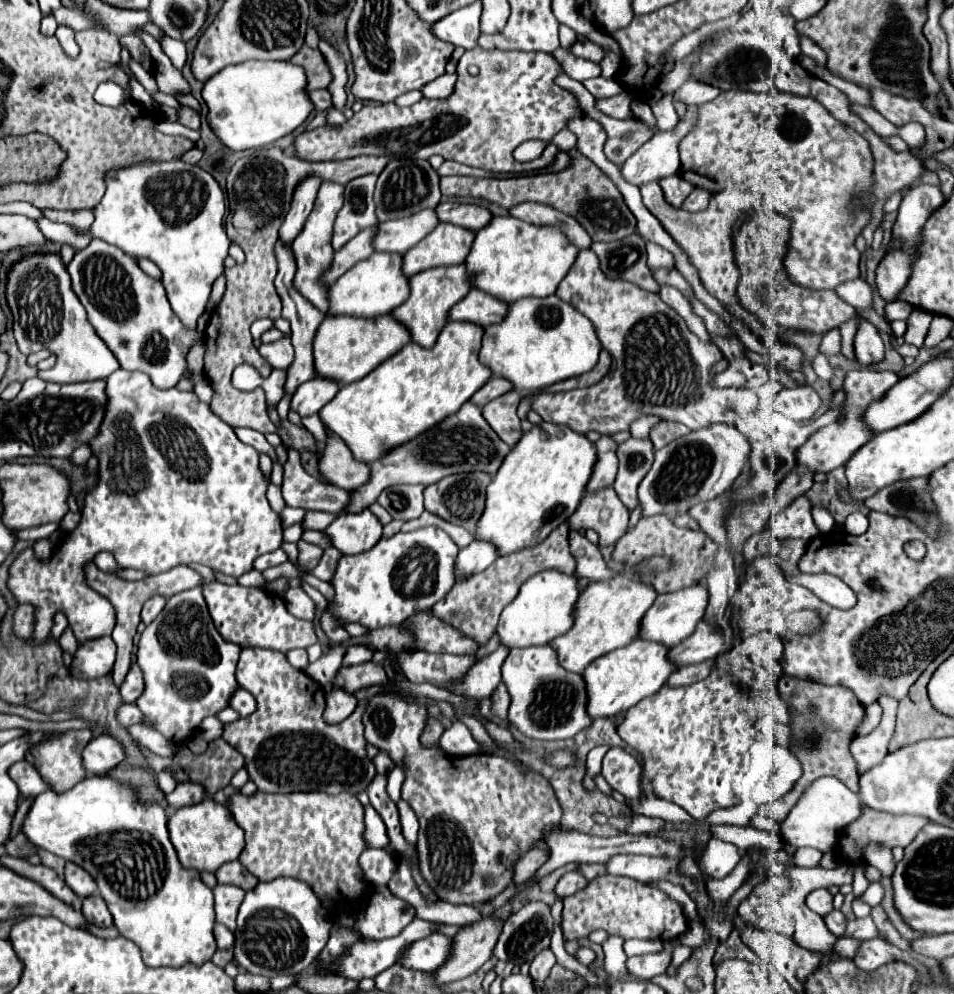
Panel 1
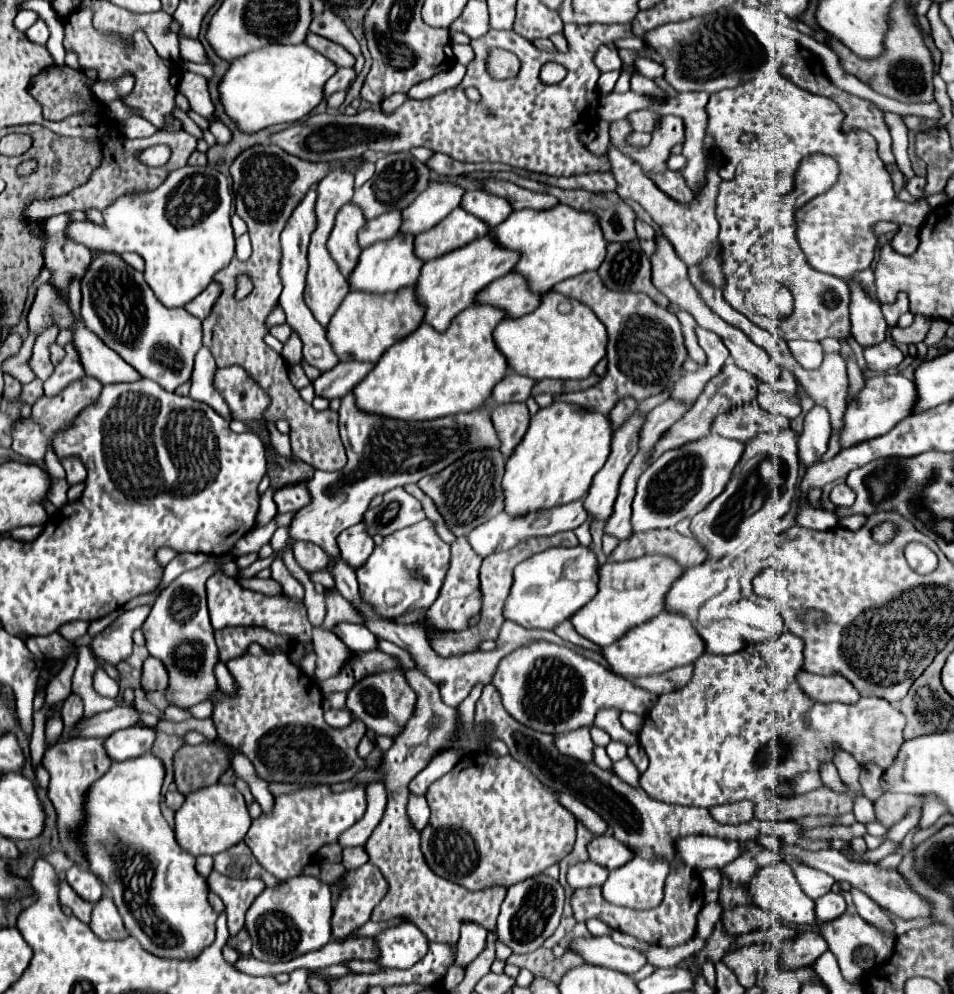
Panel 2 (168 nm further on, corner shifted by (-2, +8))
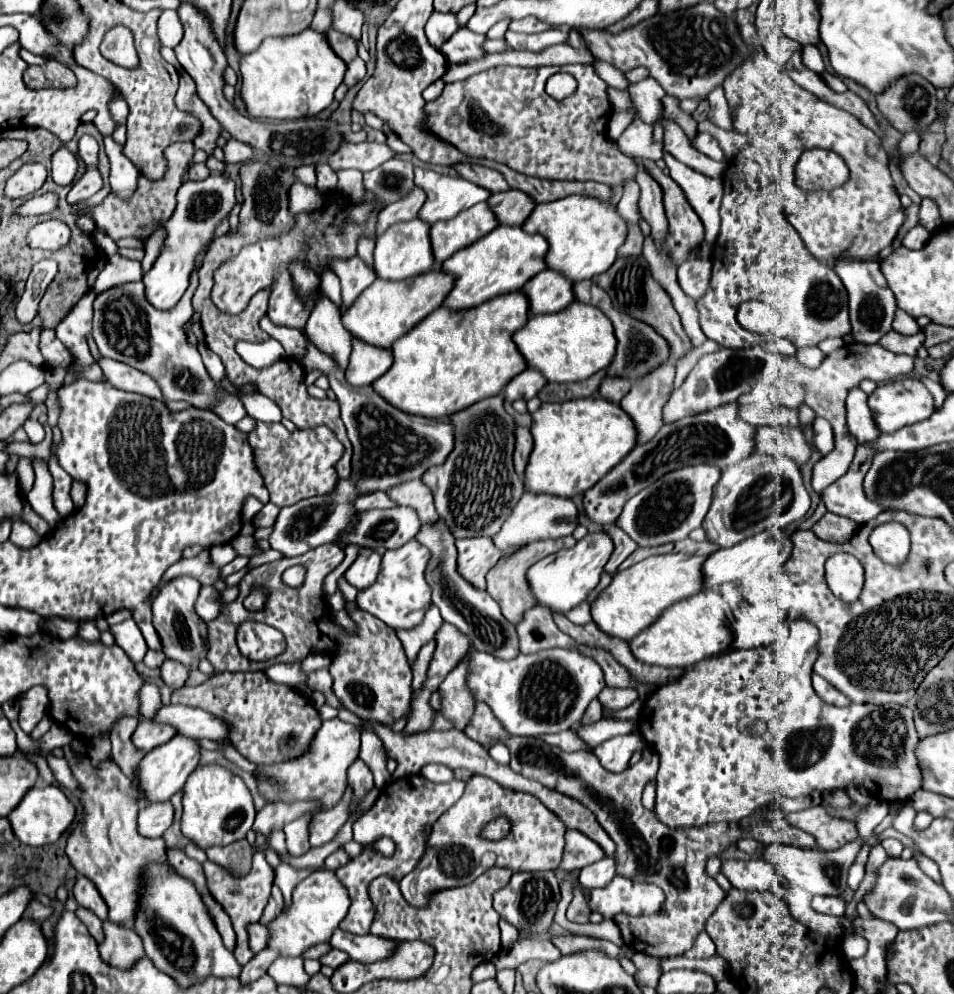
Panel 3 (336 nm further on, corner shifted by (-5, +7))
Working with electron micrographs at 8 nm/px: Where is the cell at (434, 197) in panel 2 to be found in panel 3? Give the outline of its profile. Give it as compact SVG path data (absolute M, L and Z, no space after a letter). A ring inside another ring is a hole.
M416 167L416 185L424 189L426 201L420 207L418 219L424 219L424 223L434 225L436 221L452 219L462 209L468 209L476 203L482 203L490 197L490 191L462 179L462 177L450 177L440 175L430 169Z

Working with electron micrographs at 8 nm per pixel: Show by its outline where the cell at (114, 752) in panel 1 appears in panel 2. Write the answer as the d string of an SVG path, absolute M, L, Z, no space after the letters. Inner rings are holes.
M135 726L127 730L117 730L109 738L105 738L105 748L113 760L129 760L143 756L151 750L155 742L155 730L149 726Z

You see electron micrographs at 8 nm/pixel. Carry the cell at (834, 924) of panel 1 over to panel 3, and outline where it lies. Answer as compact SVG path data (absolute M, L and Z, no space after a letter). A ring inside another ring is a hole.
M814 897L812 907L824 915L844 915L846 901L842 897Z

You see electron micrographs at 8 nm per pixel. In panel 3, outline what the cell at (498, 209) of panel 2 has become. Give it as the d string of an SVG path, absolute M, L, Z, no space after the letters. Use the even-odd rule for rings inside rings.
M510 189L504 193L494 193L488 197L488 207L496 215L500 225L522 225L532 213L536 203L522 191Z

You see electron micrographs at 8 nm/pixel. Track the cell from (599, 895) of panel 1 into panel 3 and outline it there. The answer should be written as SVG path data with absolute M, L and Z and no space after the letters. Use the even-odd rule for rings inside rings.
M478 705L476 707L476 713L474 713L470 725L466 727L466 735L470 739L478 741L486 750L489 750L494 743L504 743L510 749L510 755L512 755L512 761L510 761L512 771L516 771L516 773L520 773L520 775L524 775L528 779L534 779L534 781L538 781L538 783L542 783L542 785L546 785L550 789L556 789L562 795L578 799L582 805L586 805L596 815L602 829L616 843L616 853L614 853L616 871L626 873L628 877L632 877L636 881L652 881L652 883L656 883L656 885L660 885L664 889L666 905L662 907L660 913L650 915L650 917L630 917L630 915L618 913L614 917L614 923L620 927L624 943L628 947L636 949L638 953L646 953L646 955L662 959L662 957L682 955L694 945L696 935L704 931L706 919L716 911L716 905L720 905L720 901L726 895L720 889L720 885L712 877L706 875L706 863L708 863L710 857L718 857L722 851L726 851L730 845L738 843L740 839L752 837L752 839L756 839L760 843L766 843L766 845L770 845L770 843L792 843L796 847L820 849L816 845L816 839L810 833L806 835L804 831L790 827L784 819L758 819L756 823L750 823L746 827L740 827L736 823L736 825L702 825L700 829L668 829L668 825L656 821L656 813L648 811L642 805L642 789L648 783L648 779L654 779L654 775L658 771L658 757L656 757L656 751L652 747L646 747L642 751L640 761L636 765L632 765L628 771L624 771L624 773L608 773L608 771L602 769L602 765L600 765L600 761L596 759L594 753L588 753L588 751L566 753L560 747L548 745L538 737L536 739L534 737L516 737L516 735L508 733L500 725L500 721L496 721L496 717L492 717L492 711L488 709L488 705Z

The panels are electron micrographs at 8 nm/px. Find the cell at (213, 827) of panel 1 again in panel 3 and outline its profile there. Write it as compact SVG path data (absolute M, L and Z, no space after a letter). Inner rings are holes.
M204 765L190 773L184 785L182 805L182 833L200 849L208 849L212 845L230 845L232 841L244 839L256 817L254 801L244 781L220 765Z

